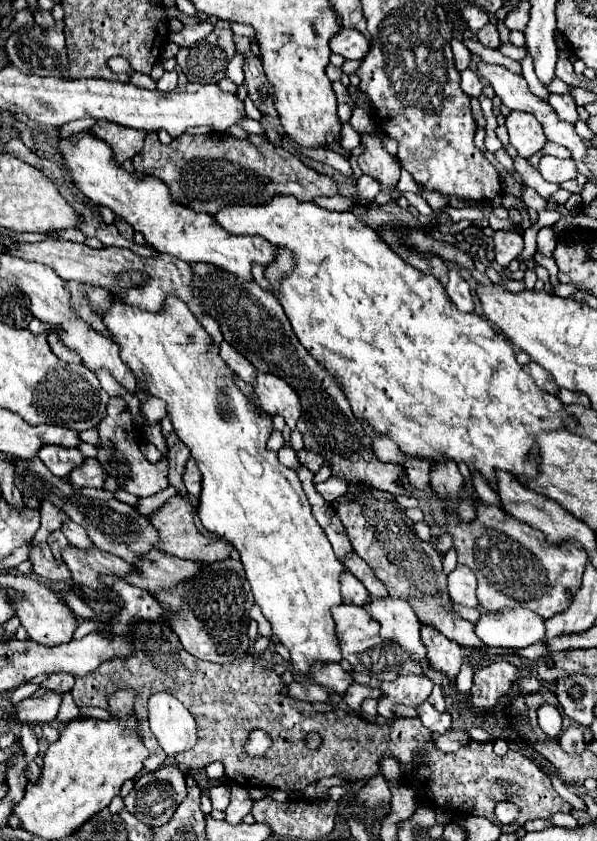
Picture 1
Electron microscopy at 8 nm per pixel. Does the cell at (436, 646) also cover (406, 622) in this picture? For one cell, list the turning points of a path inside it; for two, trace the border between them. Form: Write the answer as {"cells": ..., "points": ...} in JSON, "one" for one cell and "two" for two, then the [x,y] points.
{"cells":"two","points":[[421,624],[421,639],[425,644],[427,659],[431,667],[441,673],[445,673],[452,680],[456,680]]}

